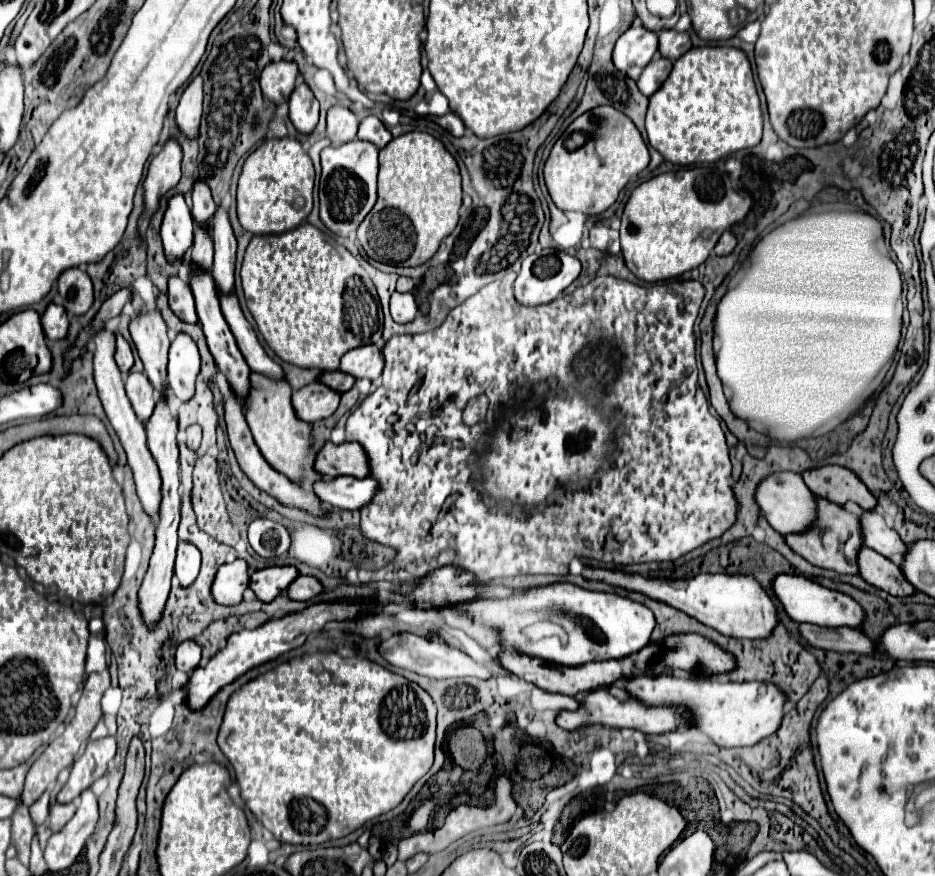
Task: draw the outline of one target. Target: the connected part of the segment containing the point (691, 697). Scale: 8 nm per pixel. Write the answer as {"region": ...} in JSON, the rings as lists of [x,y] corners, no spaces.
{"region":[[[665,674],[659,678],[635,676],[627,680],[627,692],[637,696],[645,704],[661,706],[685,706],[693,712],[695,728],[709,734],[717,746],[723,748],[743,748],[755,746],[763,738],[777,732],[785,716],[787,694],[771,682],[733,682],[727,676],[717,678],[697,678],[697,676],[675,676]]]}

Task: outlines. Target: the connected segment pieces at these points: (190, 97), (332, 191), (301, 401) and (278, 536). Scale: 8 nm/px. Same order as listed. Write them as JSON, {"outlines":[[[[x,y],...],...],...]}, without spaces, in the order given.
{"outlines":[[[[197,76],[189,82],[177,106],[177,124],[189,138],[195,138],[199,132],[201,104],[203,104],[203,80],[201,76]]],[[[351,140],[341,146],[329,146],[321,152],[321,220],[337,236],[349,236],[359,228],[363,218],[371,212],[377,200],[377,154],[375,144]]],[[[311,382],[301,390],[293,392],[293,408],[299,420],[315,424],[317,420],[329,418],[339,406],[339,394],[325,384]]],[[[257,518],[249,524],[249,544],[259,556],[275,558],[289,550],[291,538],[285,526],[267,518]]]]}

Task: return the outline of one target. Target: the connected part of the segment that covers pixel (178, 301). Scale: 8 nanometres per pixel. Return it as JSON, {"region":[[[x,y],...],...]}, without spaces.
{"region":[[[169,276],[169,288],[167,288],[167,298],[169,298],[169,306],[171,310],[189,324],[197,322],[197,312],[193,308],[193,294],[191,288],[185,280],[181,280],[179,276]]]}

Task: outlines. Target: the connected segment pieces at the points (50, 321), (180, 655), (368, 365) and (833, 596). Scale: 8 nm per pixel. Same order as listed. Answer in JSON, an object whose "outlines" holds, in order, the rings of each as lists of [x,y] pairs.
{"outlines":[[[[51,302],[43,316],[41,316],[41,324],[43,324],[43,332],[49,340],[61,340],[67,336],[67,328],[69,328],[69,320],[65,316],[65,310],[61,304]]],[[[185,640],[183,644],[179,644],[177,654],[175,654],[175,662],[177,662],[177,670],[191,674],[201,660],[201,648],[197,642],[193,640]]],[[[373,344],[349,350],[347,354],[343,354],[339,370],[345,372],[345,374],[351,374],[355,378],[375,380],[383,370],[381,350],[377,346],[373,346]]],[[[781,574],[773,580],[773,590],[779,598],[779,602],[783,604],[785,612],[795,620],[795,622],[807,622],[807,624],[815,624],[815,626],[827,626],[827,628],[841,628],[841,626],[849,626],[853,630],[861,628],[861,624],[865,622],[865,612],[863,608],[847,594],[825,588],[813,580],[809,580],[807,576],[801,574]]]]}

